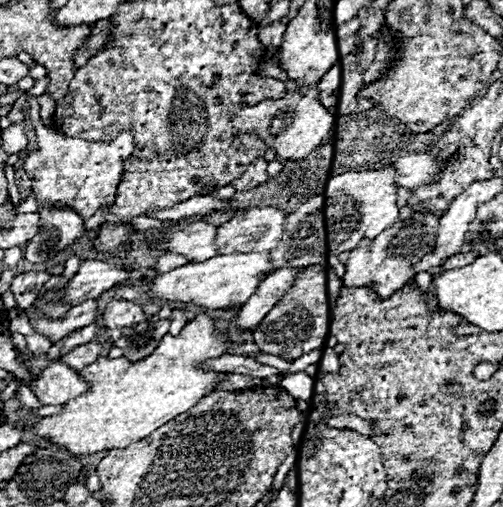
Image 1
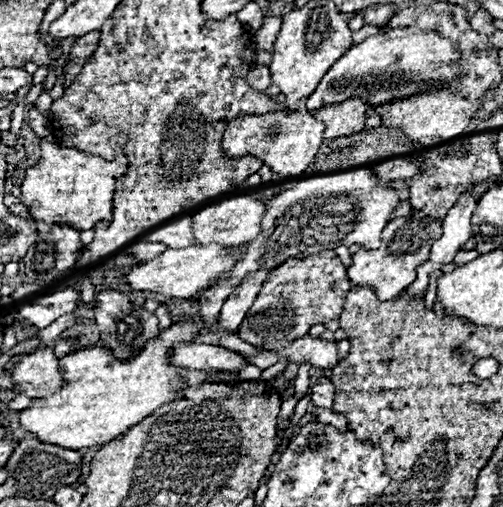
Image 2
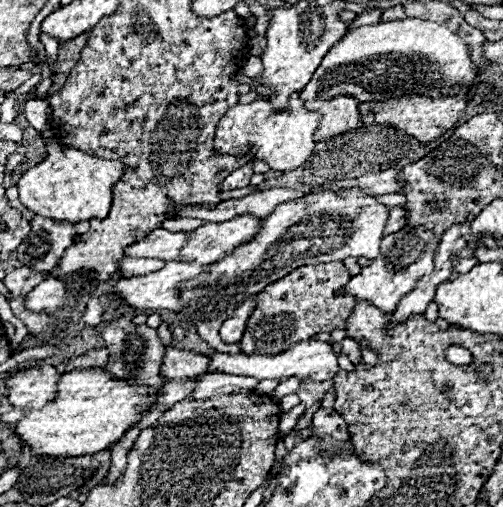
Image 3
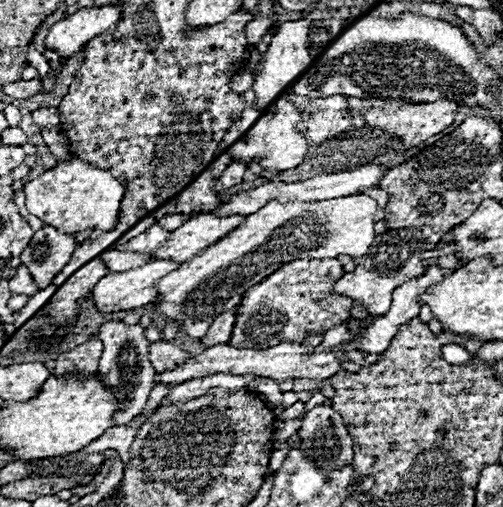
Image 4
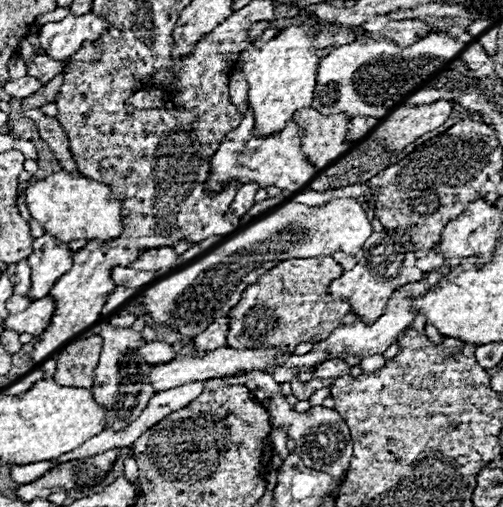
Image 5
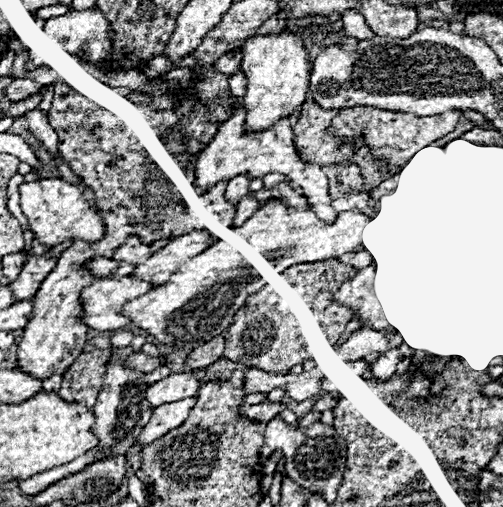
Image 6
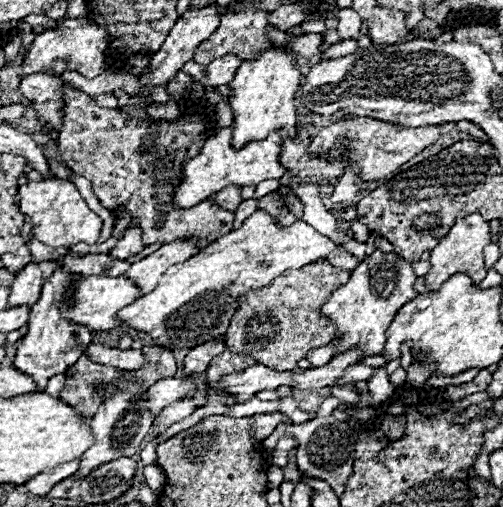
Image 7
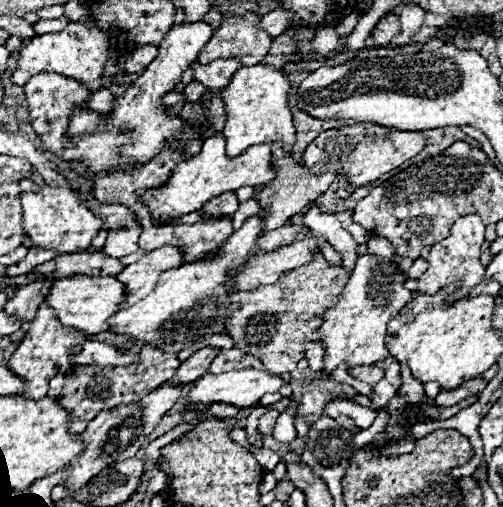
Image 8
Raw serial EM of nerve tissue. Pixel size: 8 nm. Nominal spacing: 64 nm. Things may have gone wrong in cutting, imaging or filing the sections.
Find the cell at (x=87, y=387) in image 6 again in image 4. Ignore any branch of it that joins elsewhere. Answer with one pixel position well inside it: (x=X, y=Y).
(x=82, y=361)

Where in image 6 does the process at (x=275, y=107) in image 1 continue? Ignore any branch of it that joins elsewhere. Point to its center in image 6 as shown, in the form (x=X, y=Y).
(x=232, y=153)

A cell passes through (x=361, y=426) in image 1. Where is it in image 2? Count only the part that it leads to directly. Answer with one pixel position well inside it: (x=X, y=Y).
(x=324, y=415)

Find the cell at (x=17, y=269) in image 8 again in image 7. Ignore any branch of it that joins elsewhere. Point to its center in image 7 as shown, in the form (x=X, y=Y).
(x=40, y=253)

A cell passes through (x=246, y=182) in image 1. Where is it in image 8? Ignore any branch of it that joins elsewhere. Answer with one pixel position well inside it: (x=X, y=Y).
(x=225, y=206)

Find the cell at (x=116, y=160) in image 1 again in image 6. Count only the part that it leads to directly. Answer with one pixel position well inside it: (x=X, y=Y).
(x=57, y=211)

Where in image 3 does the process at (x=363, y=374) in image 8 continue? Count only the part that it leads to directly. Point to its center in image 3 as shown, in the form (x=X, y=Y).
(x=310, y=361)

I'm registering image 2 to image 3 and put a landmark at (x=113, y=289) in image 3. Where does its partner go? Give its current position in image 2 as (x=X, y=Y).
(x=107, y=275)

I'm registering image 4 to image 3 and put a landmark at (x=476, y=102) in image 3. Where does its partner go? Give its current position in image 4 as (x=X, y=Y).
(x=471, y=97)

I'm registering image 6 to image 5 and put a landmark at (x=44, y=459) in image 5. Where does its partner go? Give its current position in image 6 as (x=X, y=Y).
(x=47, y=468)

